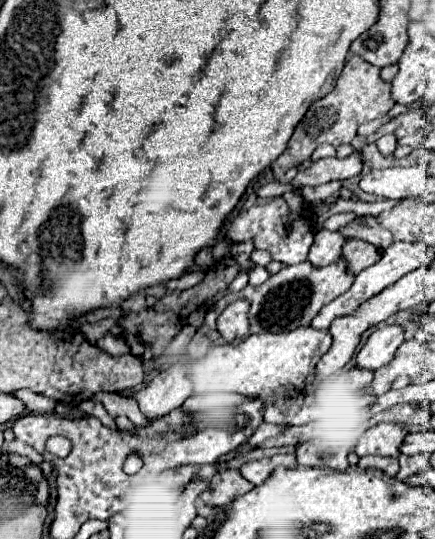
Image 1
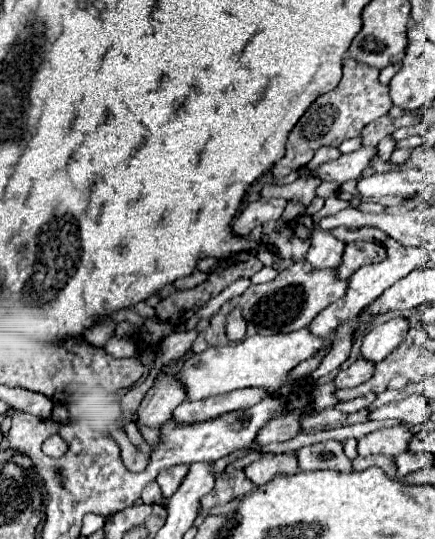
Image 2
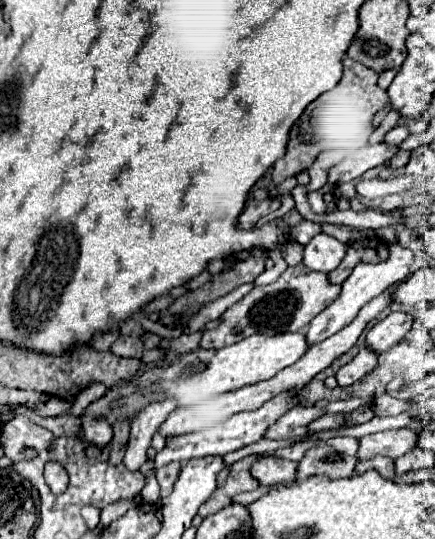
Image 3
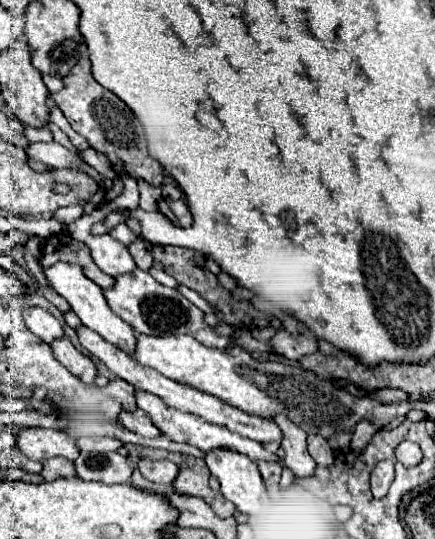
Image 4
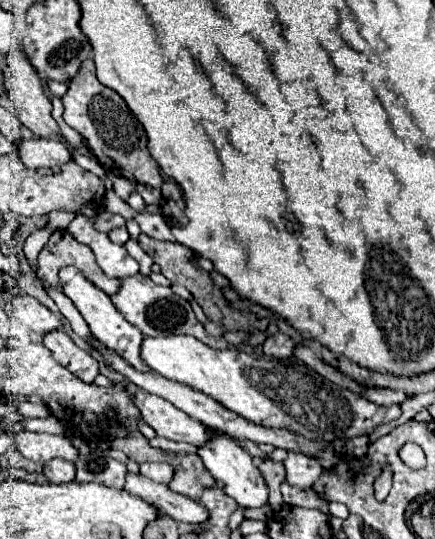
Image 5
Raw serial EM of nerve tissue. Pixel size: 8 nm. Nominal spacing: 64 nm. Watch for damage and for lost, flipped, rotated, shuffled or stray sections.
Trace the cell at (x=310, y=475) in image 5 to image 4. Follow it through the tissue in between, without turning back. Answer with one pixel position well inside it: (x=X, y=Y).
(x=295, y=458)

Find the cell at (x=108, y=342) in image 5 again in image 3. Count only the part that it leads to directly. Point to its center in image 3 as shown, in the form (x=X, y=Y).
(x=367, y=282)

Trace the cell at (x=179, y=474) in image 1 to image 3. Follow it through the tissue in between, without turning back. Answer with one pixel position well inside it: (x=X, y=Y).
(x=166, y=477)

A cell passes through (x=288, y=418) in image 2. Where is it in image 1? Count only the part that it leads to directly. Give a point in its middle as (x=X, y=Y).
(x=265, y=431)

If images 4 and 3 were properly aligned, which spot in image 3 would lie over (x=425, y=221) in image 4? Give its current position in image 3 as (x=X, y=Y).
(x=9, y=221)

